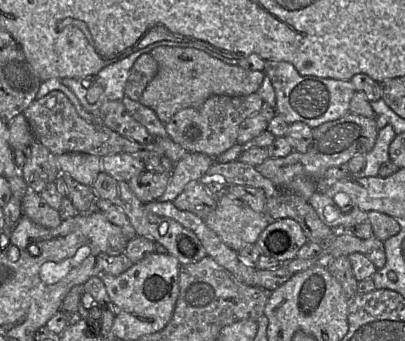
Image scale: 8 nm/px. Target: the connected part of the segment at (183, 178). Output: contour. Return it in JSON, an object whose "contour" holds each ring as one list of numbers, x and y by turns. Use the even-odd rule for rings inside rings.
{"contour":[[187,152,184,157,173,163,167,188,156,200,173,202,189,183,199,182,207,176,210,166,217,158,201,152]]}

